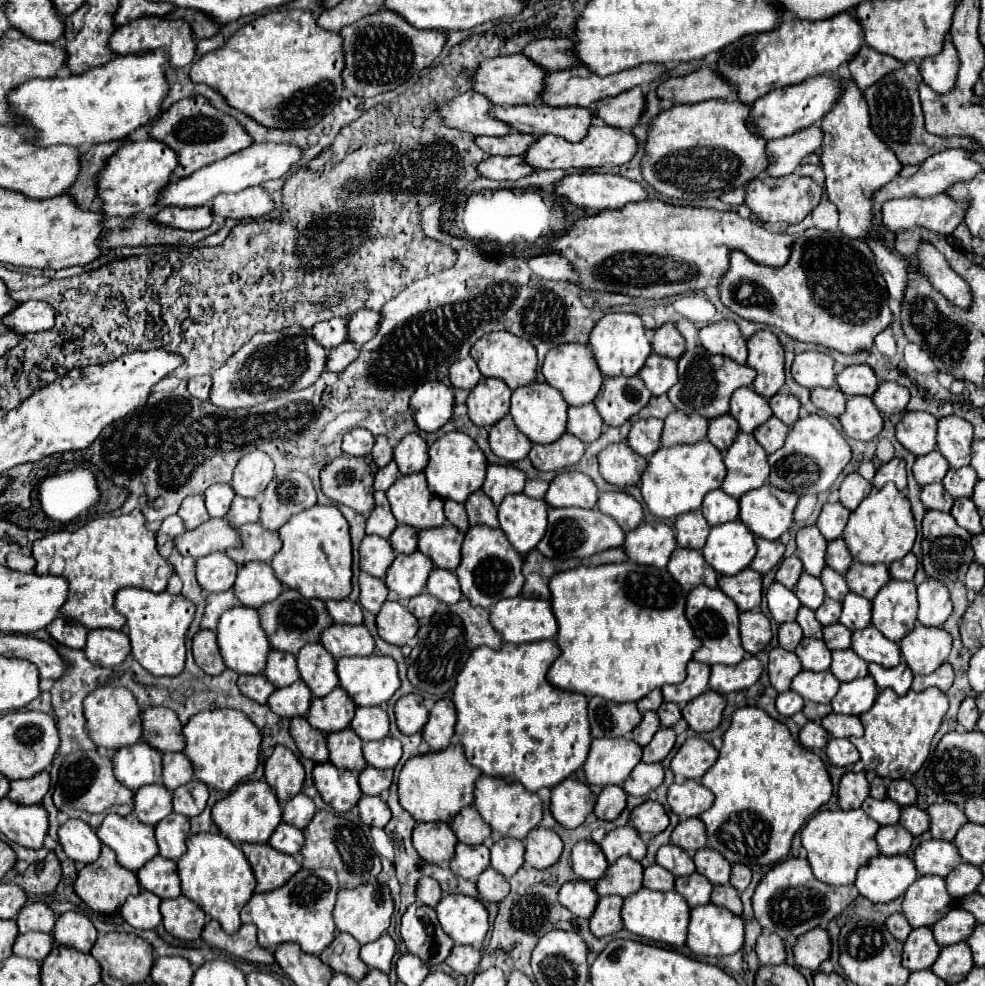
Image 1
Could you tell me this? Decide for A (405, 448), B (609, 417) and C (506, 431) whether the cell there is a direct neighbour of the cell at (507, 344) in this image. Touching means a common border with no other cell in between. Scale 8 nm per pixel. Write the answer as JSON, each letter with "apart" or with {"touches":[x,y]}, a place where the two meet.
{"A":"apart","B":"apart","C":"apart"}

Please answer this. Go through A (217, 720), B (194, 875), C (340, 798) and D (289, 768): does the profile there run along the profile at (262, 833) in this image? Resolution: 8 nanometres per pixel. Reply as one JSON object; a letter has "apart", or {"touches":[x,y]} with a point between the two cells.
{"A":{"touches":[237,785]},"B":{"touches":[229,839]},"C":"apart","D":{"touches":[274,791]}}

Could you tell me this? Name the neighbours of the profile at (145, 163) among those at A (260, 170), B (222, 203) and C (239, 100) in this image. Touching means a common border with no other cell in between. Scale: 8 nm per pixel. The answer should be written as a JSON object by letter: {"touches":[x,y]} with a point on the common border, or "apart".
{"A":{"touches":[161,192]},"B":"apart","C":"apart"}

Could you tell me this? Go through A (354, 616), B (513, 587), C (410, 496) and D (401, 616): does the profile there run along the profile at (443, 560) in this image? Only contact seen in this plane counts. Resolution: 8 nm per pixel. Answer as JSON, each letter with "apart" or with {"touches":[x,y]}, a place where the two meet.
{"A":"apart","B":{"touches":[460,552]},"C":{"touches":[432,527]},"D":"apart"}

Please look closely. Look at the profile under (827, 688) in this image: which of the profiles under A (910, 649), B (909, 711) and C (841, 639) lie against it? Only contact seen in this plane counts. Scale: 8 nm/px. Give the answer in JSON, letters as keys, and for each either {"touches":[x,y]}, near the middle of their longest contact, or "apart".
{"A":"apart","B":"apart","C":"apart"}

